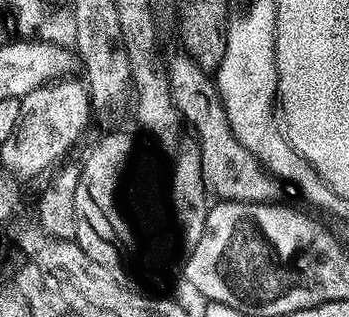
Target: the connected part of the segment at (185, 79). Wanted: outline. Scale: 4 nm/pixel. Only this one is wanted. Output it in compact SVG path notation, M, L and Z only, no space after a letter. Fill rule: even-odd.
M176 52L175 58L167 61L169 87L173 103L186 128L195 132L199 140L197 150L201 157L201 175L208 194L219 201L236 201L250 205L270 205L278 202L284 186L278 177L267 172L267 168L233 135L225 107L219 98L212 74L203 69L186 53Z

